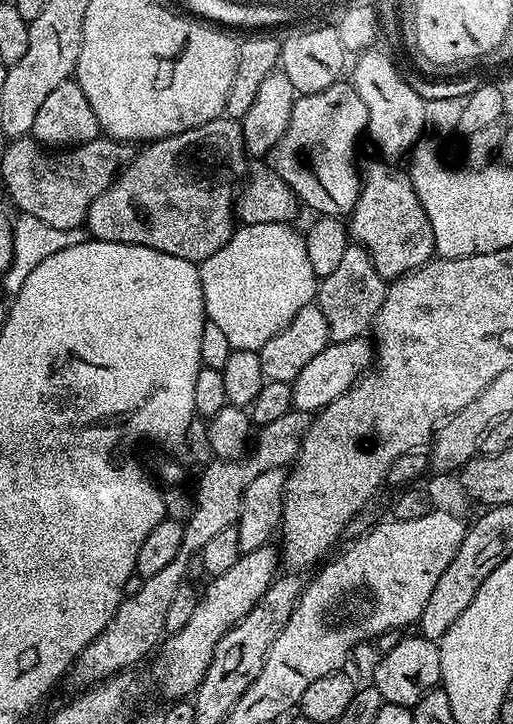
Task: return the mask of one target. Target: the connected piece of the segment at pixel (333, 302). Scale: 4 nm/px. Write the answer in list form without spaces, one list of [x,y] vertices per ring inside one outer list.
[[[349,243],[346,254],[338,267],[330,275],[319,281],[315,303],[319,304],[322,314],[326,314],[329,337],[335,343],[353,340],[373,327],[378,310],[382,310],[382,302],[388,293],[389,281],[375,269],[370,254],[359,244]]]

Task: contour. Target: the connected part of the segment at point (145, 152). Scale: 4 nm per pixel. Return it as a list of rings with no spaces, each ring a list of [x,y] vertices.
[[[222,115],[141,148],[120,169],[112,185],[90,202],[87,235],[106,242],[141,244],[193,262],[222,250],[234,231],[237,185],[246,176],[240,121]]]

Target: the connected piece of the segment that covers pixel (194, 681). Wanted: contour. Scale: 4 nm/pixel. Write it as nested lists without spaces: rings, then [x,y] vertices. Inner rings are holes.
[[[275,547],[259,548],[243,553],[240,560],[234,562],[230,570],[226,570],[226,574],[207,581],[208,589],[199,595],[194,614],[186,626],[171,633],[155,653],[156,680],[160,683],[160,692],[165,696],[165,701],[183,700],[195,693],[210,666],[218,642],[238,621],[250,614],[258,598],[262,598],[262,594],[266,594],[273,580],[277,579],[276,567],[281,567],[281,564],[281,557]]]

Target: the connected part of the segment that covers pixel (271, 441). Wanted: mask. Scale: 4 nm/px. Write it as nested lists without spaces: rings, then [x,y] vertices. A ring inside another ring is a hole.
[[[293,410],[282,414],[282,418],[263,425],[255,433],[254,443],[244,459],[214,459],[211,463],[203,465],[201,472],[204,473],[200,476],[200,485],[194,488],[192,517],[186,522],[180,553],[176,555],[174,562],[168,563],[158,574],[144,577],[138,594],[125,595],[114,618],[110,618],[106,630],[102,630],[102,634],[98,634],[98,638],[94,638],[94,642],[86,646],[82,654],[76,656],[70,669],[70,680],[80,684],[76,686],[98,684],[118,672],[135,669],[135,664],[146,659],[148,652],[150,656],[157,651],[166,632],[166,614],[173,605],[174,594],[178,593],[179,588],[186,584],[190,576],[188,557],[203,550],[206,542],[210,542],[210,538],[215,538],[220,531],[235,525],[242,506],[242,494],[246,486],[250,486],[250,482],[258,478],[258,474],[291,465],[312,421],[313,417],[307,412]]]

